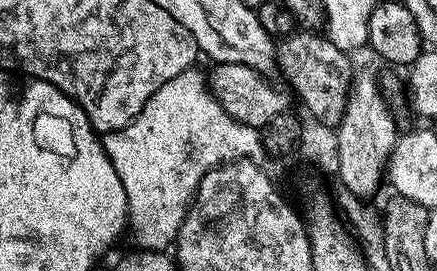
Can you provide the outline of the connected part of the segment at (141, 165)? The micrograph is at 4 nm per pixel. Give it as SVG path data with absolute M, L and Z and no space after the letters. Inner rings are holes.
M198 67L186 69L176 79L168 79L148 103L136 115L136 119L129 121L124 128L115 133L107 133L104 137L106 154L116 171L120 175L124 195L126 196L126 212L128 214L129 232L134 232L135 246L142 249L161 250L170 247L178 240L178 229L186 217L186 210L190 208L198 184L208 171L217 169L232 161L245 161L262 157L264 150L259 130L250 125L240 123L220 107L220 103L211 93L208 77L201 73Z

